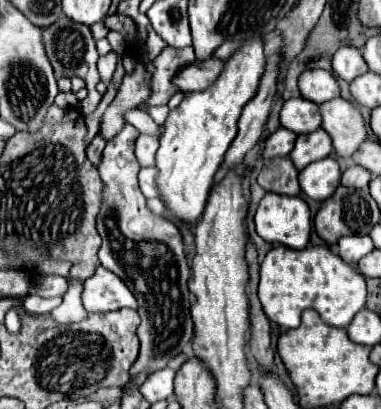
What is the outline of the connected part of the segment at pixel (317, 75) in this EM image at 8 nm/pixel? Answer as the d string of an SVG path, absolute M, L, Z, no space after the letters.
M305 70L299 76L299 90L301 96L315 102L315 104L323 104L331 98L339 96L339 84L335 80L335 76L327 70Z

